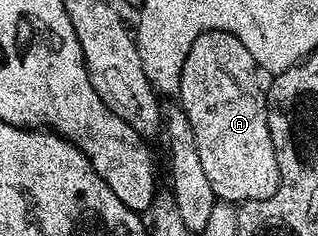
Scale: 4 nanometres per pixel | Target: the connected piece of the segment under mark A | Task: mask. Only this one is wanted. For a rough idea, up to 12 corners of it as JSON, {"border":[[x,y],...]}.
{"border":[[196,36],[176,98],[215,199],[279,180],[266,90],[237,36]]}

